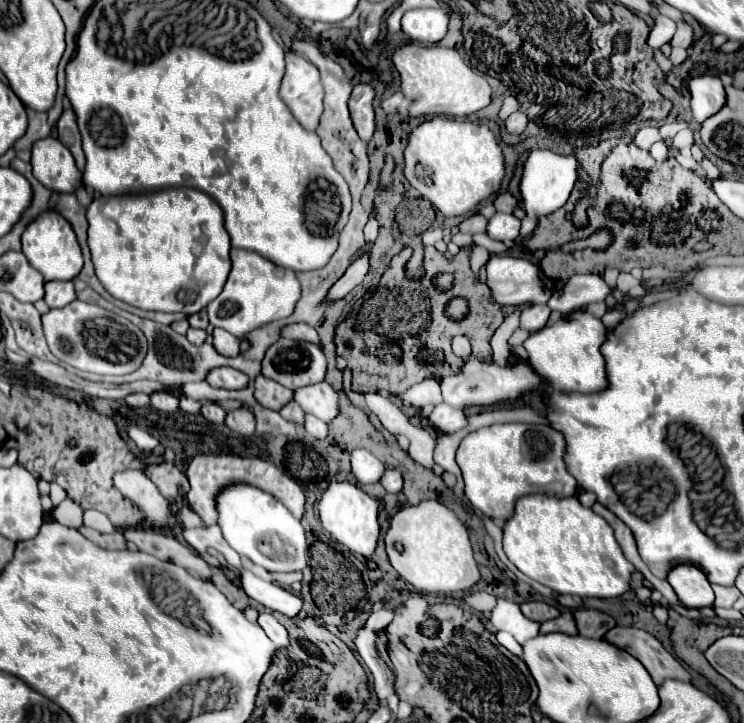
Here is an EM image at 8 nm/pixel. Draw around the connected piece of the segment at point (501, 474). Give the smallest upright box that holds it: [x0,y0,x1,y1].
[456,423,578,521]

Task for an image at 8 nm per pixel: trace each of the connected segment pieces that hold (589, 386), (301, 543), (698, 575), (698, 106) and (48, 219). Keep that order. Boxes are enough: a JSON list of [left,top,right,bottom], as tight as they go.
[[524,311,606,393],[216,483,310,571],[668,563,714,609],[688,75,724,123],[22,211,82,281]]

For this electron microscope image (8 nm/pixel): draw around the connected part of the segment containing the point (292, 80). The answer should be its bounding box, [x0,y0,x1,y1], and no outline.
[280,53,324,131]

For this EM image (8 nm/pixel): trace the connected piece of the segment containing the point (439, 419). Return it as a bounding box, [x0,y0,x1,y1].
[428,403,466,433]

